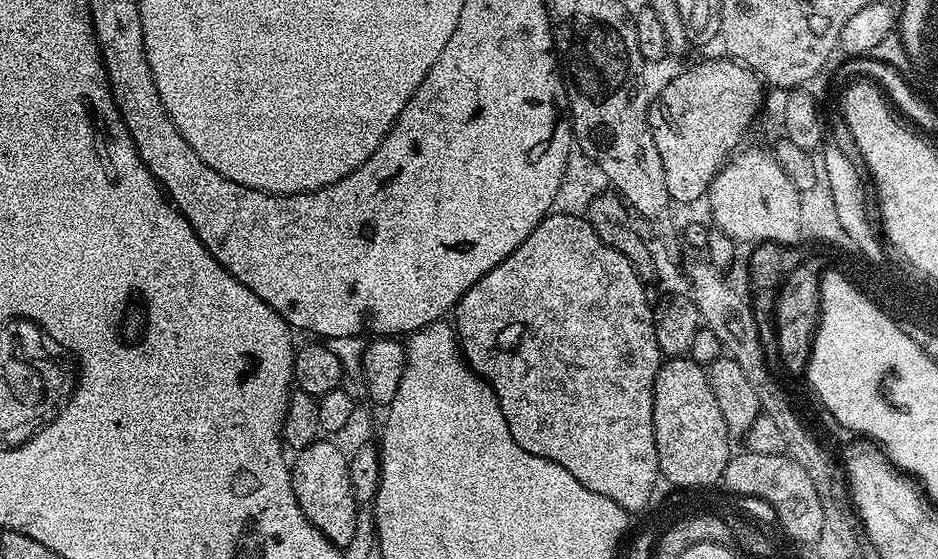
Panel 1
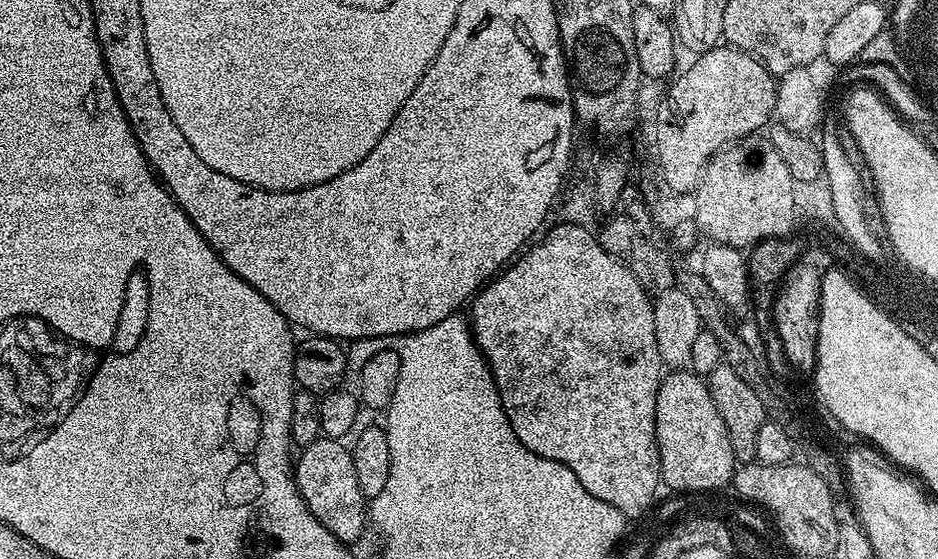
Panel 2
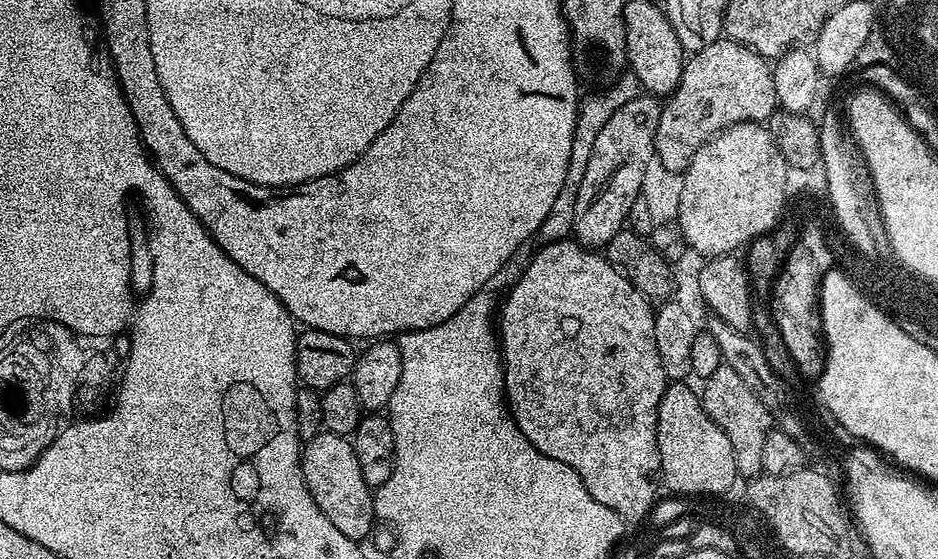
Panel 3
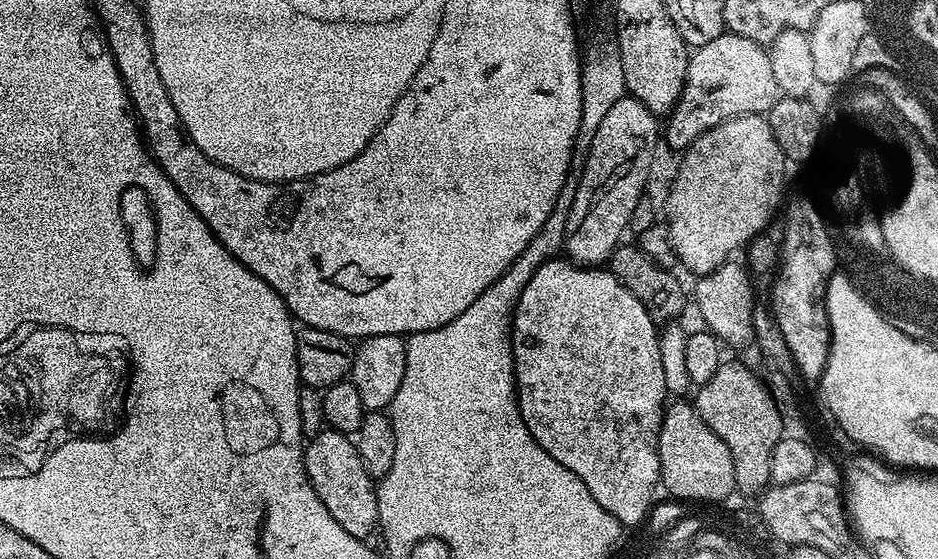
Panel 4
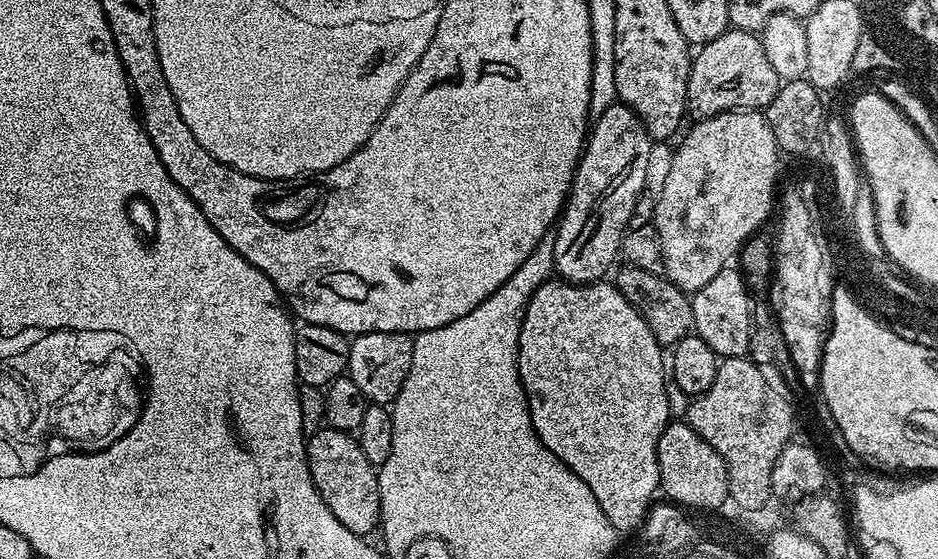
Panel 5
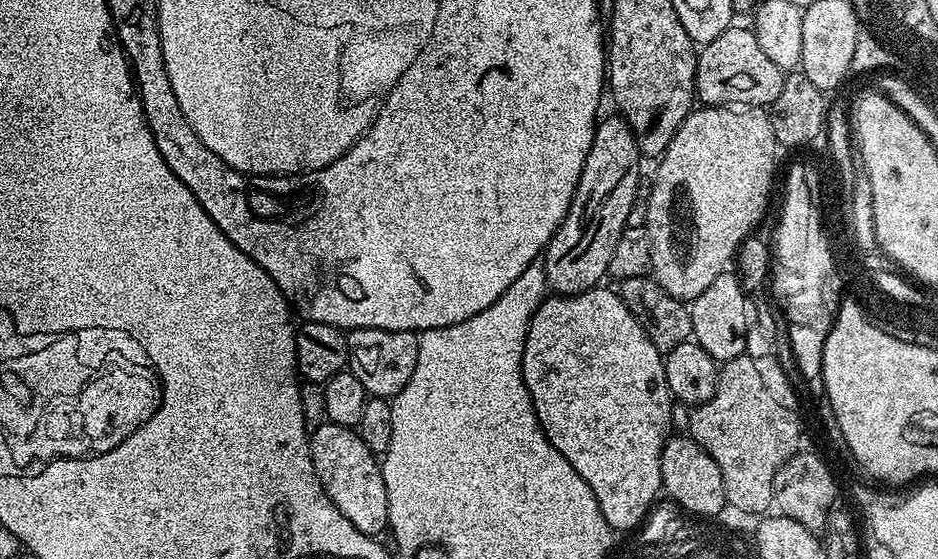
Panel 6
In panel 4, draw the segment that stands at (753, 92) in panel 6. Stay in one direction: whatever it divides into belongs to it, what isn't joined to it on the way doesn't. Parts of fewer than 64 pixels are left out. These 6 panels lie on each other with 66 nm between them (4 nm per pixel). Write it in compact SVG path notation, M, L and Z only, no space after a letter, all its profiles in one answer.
M726 30L718 38L714 38L714 42L706 42L706 46L695 49L689 55L686 82L682 86L682 94L678 102L666 117L668 125L666 123L663 125L663 139L668 139L668 144L672 148L687 150L699 136L706 134L706 130L722 122L739 116L764 116L774 107L781 95L778 82L774 78L769 49L750 38L742 38Z

